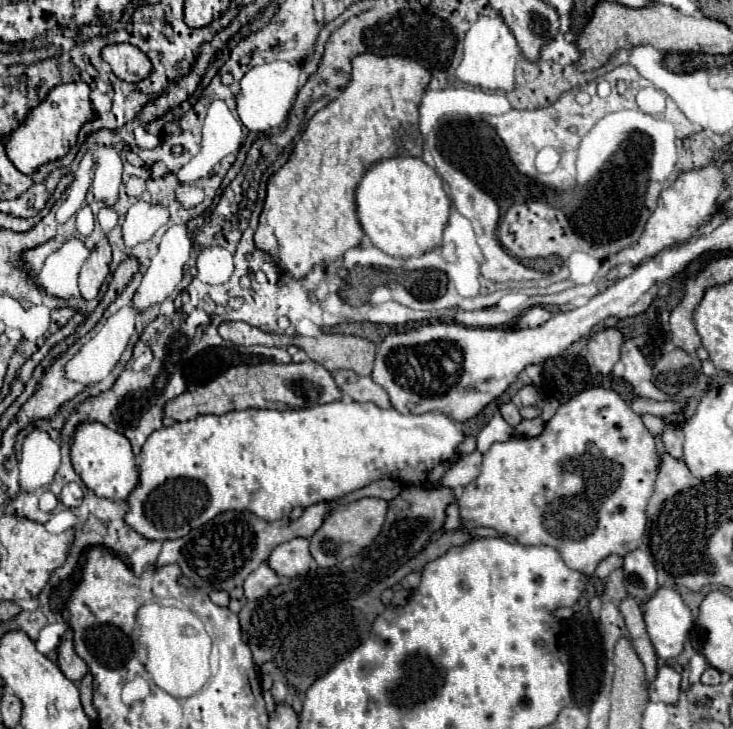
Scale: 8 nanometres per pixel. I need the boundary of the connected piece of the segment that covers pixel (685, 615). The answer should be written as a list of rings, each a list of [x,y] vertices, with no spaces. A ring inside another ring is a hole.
[[[660,586],[644,602],[644,622],[658,656],[668,660],[682,652],[694,620],[680,594],[672,588]]]

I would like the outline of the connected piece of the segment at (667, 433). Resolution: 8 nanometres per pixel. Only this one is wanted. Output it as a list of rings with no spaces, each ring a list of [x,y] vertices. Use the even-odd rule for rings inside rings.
[[[668,426],[664,432],[662,432],[662,444],[664,444],[664,450],[668,454],[672,454],[674,458],[682,458],[682,440],[684,440],[684,434],[682,434],[682,428],[678,426]]]

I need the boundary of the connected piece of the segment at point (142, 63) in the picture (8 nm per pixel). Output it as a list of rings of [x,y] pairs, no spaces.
[[[108,44],[102,48],[102,60],[106,60],[112,72],[124,82],[140,82],[150,74],[150,60],[130,44]]]

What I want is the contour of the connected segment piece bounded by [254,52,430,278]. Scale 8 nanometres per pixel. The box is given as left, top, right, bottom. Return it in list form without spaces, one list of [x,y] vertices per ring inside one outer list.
[[[370,52],[352,58],[352,76],[350,82],[342,88],[342,94],[310,118],[288,162],[280,166],[268,180],[266,200],[254,242],[260,250],[270,252],[282,270],[290,272],[294,278],[304,278],[314,264],[326,266],[342,258],[348,248],[360,244],[362,228],[356,218],[354,188],[360,182],[364,170],[376,160],[392,156],[422,156],[424,136],[418,128],[418,104],[428,82],[430,72],[414,58],[398,54],[376,56]]]

